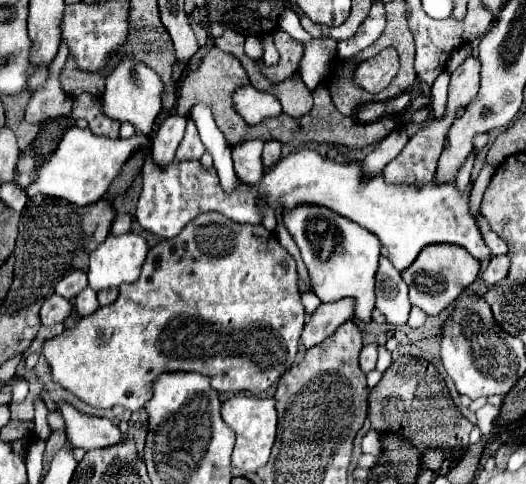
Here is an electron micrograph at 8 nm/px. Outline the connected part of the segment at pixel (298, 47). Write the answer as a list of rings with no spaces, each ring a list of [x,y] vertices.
[[[276,30],[274,38],[276,38],[276,48],[280,52],[278,64],[266,66],[262,60],[256,60],[256,64],[260,64],[260,72],[264,72],[264,76],[268,76],[272,84],[278,84],[280,80],[286,80],[288,76],[294,76],[296,70],[300,70],[300,60],[304,56],[304,44],[286,36],[284,30]]]

